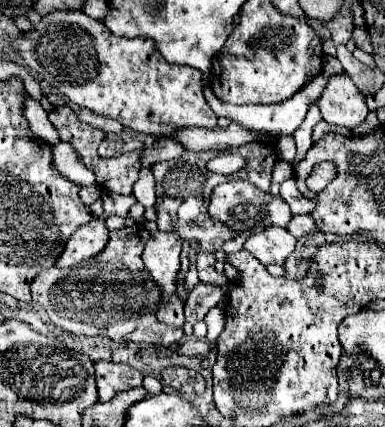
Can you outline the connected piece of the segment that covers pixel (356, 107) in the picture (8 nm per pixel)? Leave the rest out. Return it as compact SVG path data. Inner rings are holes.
M335 75L327 83L327 89L319 99L319 109L327 123L347 129L355 129L369 113L363 93L347 75Z

